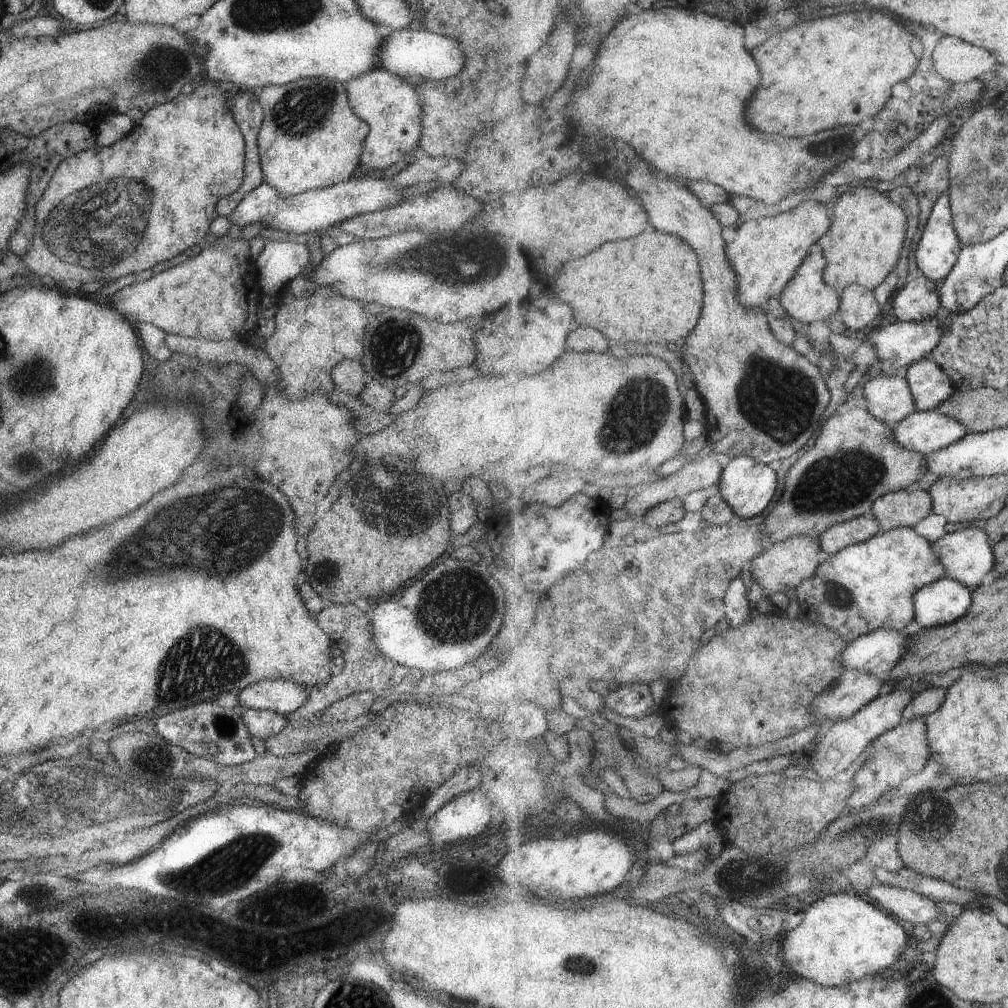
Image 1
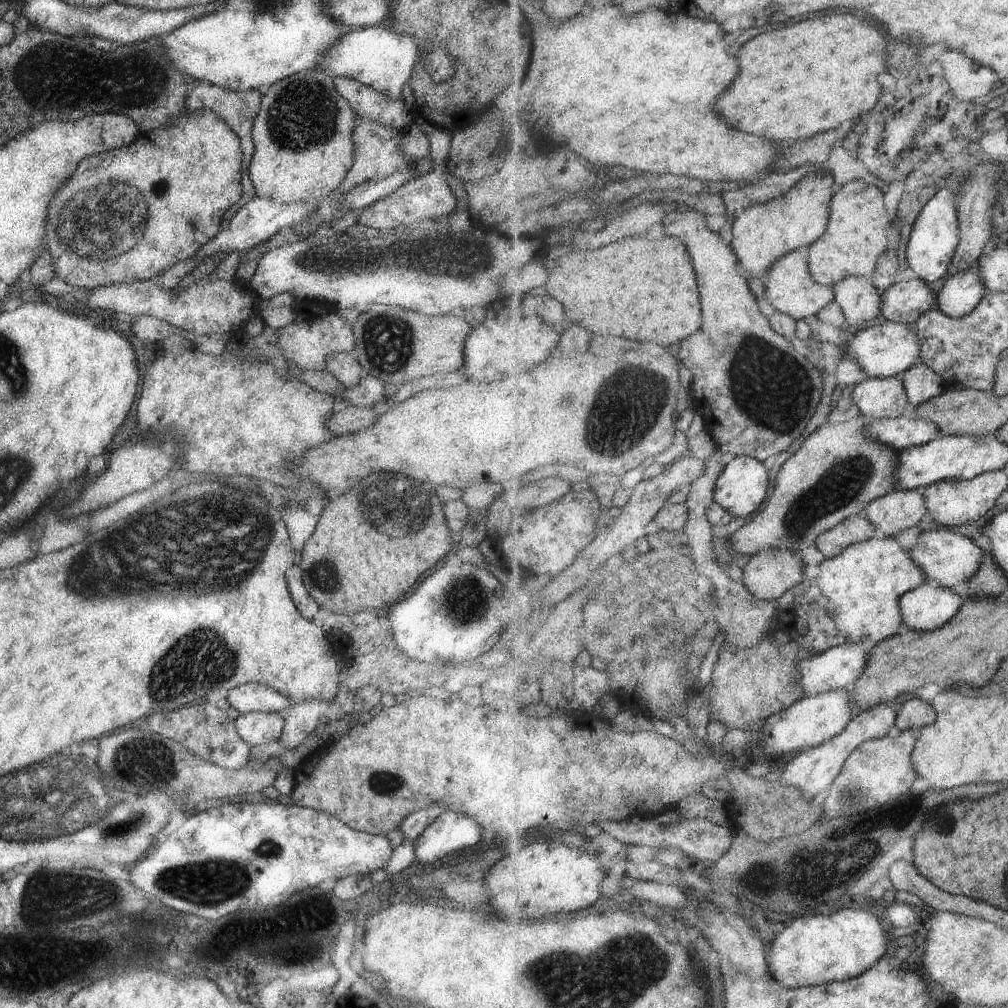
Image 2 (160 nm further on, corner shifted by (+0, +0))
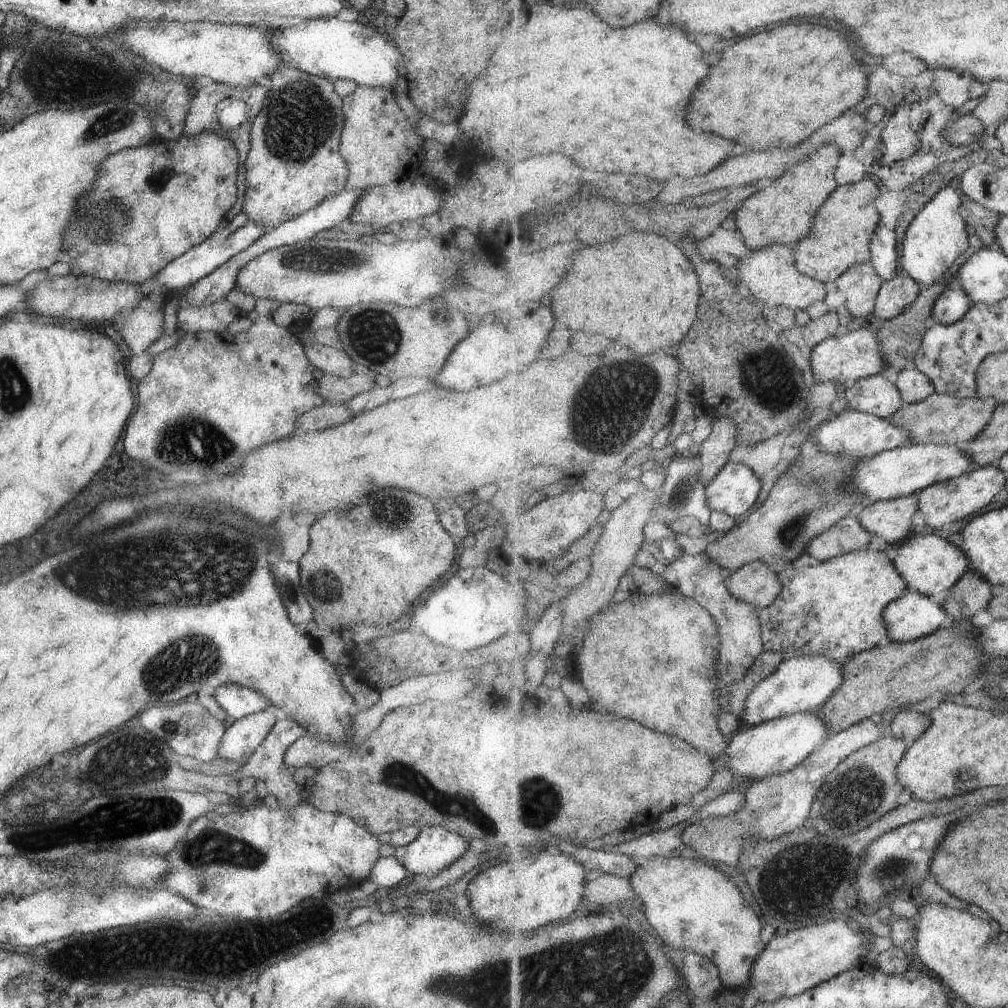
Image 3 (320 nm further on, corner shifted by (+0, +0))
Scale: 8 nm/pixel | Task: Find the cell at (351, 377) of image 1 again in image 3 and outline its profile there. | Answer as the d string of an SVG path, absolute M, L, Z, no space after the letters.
M309 345L304 353L314 368L319 368L323 373L329 373L341 378L352 373L352 360L339 346Z

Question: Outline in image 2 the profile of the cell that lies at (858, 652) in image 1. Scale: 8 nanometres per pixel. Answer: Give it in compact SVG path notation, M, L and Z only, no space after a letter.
M864 644L843 645L827 649L824 653L813 654L803 659L796 666L798 672L803 675L799 678L800 687L804 691L803 698L814 697L832 690L849 689L854 682L862 677L868 666L869 649Z

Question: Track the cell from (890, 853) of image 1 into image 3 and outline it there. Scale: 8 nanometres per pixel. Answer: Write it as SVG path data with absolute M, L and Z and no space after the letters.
M929 875L925 882L917 887L915 893L915 899L917 902L936 902L941 903L951 908L956 908L960 911L969 912L971 915L981 917L991 924L995 924L994 918L981 907L975 904L969 904L956 896L953 896L946 888L943 888L933 875Z

